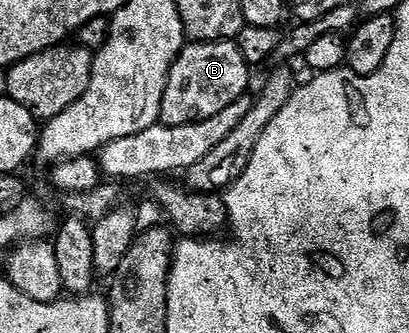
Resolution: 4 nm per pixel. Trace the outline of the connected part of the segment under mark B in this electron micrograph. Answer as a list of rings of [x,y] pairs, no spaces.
[[[234,41],[195,42],[184,45],[169,72],[165,86],[165,96],[159,113],[162,125],[184,126],[194,122],[204,122],[217,112],[225,112],[229,104],[248,93],[252,67],[247,65],[245,56],[241,56]]]

